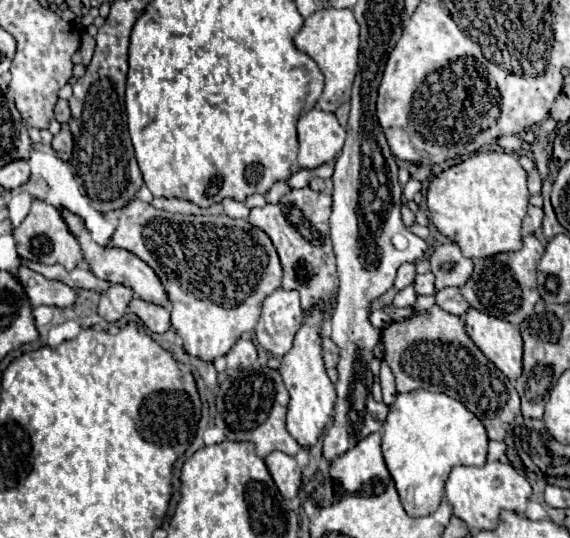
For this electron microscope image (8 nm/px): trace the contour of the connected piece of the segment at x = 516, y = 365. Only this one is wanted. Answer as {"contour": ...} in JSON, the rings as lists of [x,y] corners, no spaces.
{"contour":[[[476,308],[466,310],[466,334],[484,356],[508,378],[522,372],[522,336],[518,326],[488,316]]]}

